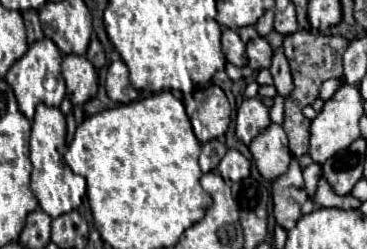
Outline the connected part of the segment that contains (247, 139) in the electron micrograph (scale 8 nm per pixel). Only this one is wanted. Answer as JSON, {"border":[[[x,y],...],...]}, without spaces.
{"border":[[[245,99],[237,109],[235,123],[235,135],[243,145],[249,145],[259,133],[263,133],[271,125],[269,109],[259,99]]]}

